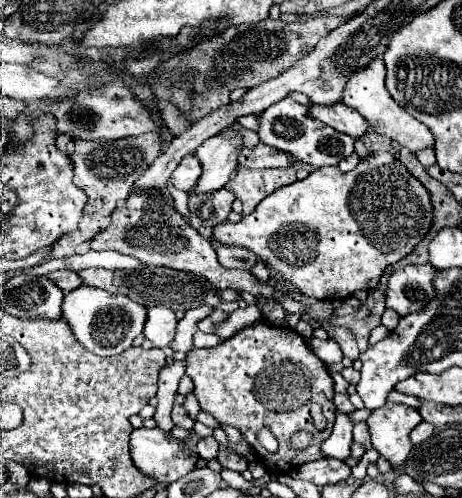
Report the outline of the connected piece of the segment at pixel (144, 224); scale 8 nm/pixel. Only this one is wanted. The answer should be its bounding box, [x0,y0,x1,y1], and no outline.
[89,191,359,359]

